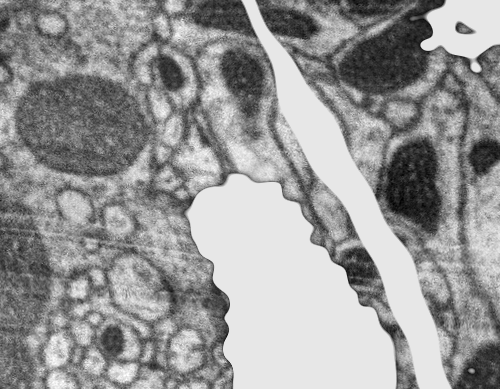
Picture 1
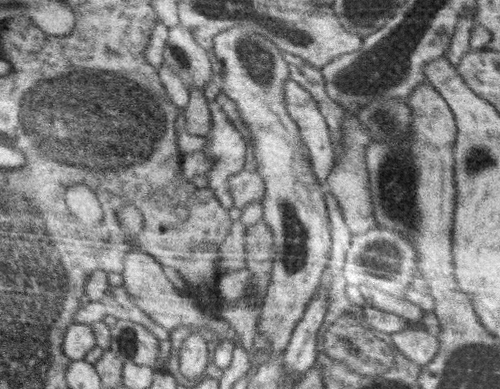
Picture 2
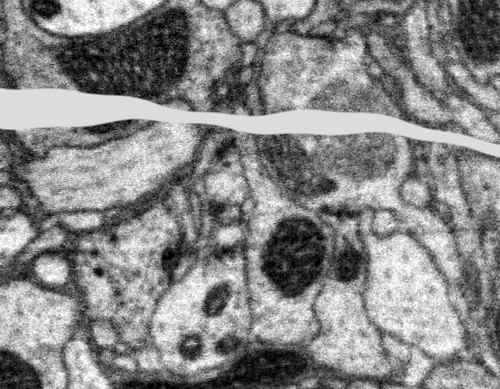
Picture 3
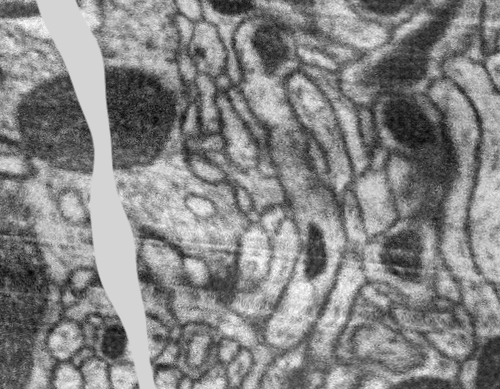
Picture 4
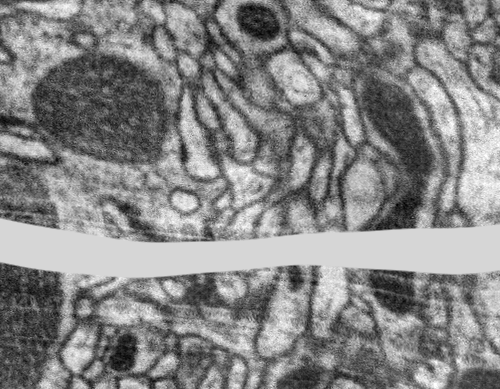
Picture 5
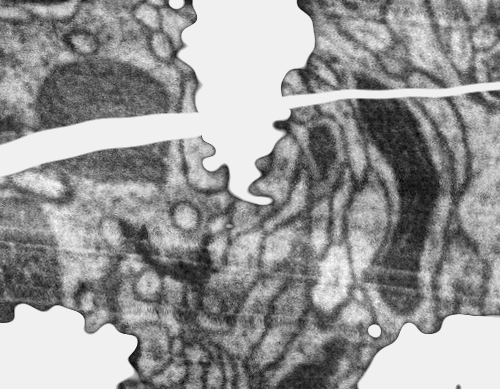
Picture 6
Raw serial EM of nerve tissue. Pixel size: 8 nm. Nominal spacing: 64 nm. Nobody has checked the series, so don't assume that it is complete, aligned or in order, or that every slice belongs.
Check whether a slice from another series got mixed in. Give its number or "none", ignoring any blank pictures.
3

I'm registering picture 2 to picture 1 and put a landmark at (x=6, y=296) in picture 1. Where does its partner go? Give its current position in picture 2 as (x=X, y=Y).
(x=22, y=296)

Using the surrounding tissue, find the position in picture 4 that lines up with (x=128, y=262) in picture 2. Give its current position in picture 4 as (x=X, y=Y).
(x=147, y=254)

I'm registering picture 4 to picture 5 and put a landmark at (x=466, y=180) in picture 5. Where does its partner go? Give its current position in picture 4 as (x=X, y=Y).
(x=483, y=191)

